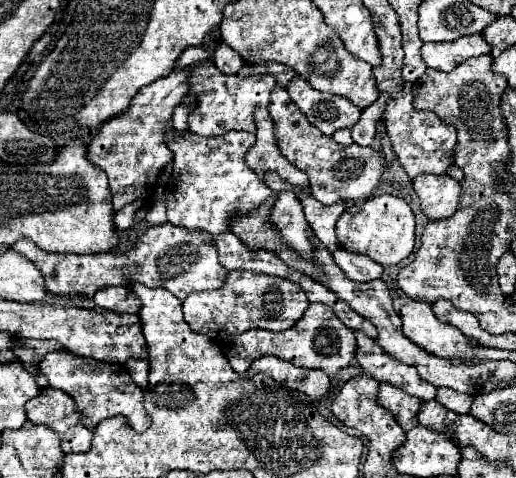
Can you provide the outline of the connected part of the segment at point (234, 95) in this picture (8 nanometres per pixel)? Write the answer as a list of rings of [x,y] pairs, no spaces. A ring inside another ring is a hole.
[[[198,62],[194,64],[190,72],[190,96],[196,96],[198,106],[196,110],[188,116],[188,126],[192,132],[198,132],[202,136],[220,136],[230,130],[246,130],[246,132],[256,132],[256,122],[254,122],[254,110],[258,106],[268,108],[270,106],[270,94],[276,88],[276,80],[270,74],[260,74],[260,76],[228,76],[222,74],[214,62]]]

